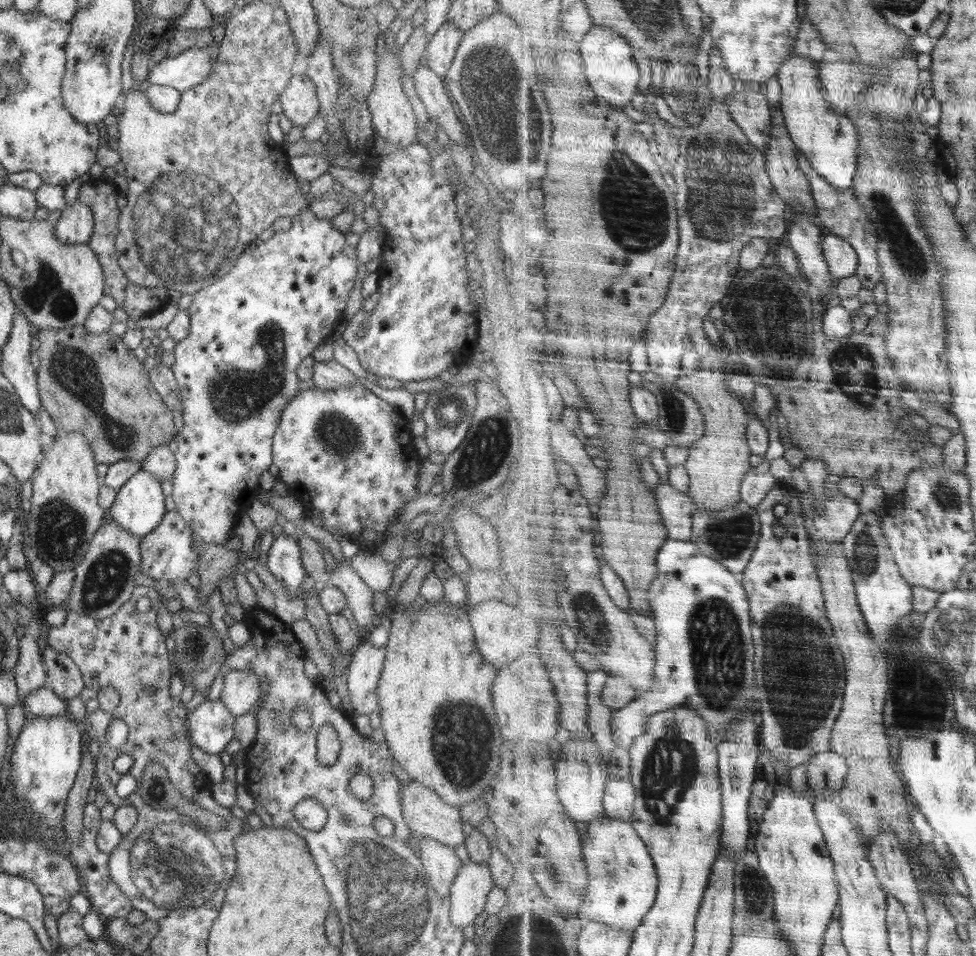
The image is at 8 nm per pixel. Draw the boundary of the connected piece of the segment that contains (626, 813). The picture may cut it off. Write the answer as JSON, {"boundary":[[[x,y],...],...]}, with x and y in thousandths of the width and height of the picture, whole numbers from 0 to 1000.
{"boundary":[[[626,813],[620,833],[621,850],[627,857],[647,860],[652,853],[653,824],[648,816]]]}

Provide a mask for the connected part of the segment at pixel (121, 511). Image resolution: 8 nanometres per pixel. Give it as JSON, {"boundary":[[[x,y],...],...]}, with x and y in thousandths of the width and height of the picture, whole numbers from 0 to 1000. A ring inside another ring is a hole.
{"boundary":[[[144,491],[122,510],[119,522],[111,533],[109,544],[121,547],[129,555],[133,555],[135,560],[139,560],[145,565],[162,550],[170,536],[165,505],[154,494]]]}

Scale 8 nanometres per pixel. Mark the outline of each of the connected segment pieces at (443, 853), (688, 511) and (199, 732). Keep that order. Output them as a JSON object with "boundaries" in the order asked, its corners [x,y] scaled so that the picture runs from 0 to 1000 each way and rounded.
{"boundaries":[[[[430,877],[429,896],[443,929],[452,939],[459,939],[473,901],[464,887],[443,877]]],[[[678,504],[671,509],[672,528],[684,550],[684,563],[709,566],[711,561],[711,527],[704,516],[693,513],[686,504]]],[[[211,732],[192,749],[196,777],[209,787],[224,790],[240,773],[240,750],[225,732]]]]}

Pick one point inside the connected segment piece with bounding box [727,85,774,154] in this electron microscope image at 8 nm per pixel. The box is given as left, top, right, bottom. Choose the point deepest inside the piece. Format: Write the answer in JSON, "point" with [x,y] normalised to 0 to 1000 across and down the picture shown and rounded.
{"point":[768,113]}

